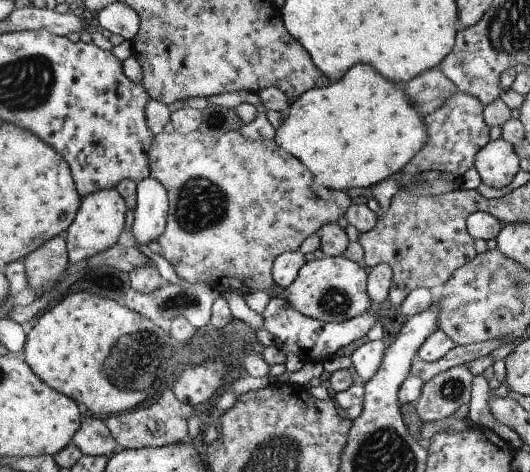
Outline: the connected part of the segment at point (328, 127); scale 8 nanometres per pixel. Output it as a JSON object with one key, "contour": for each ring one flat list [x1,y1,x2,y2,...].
{"contour":[[356,64,342,80,324,88,308,90,302,97,291,101,282,124,276,129,274,142,302,162,318,186,345,192,352,188,371,188,399,172,420,152,426,138,424,117,418,116,410,106,404,89,400,90,390,80,386,82,386,78,380,78,372,66]]}

